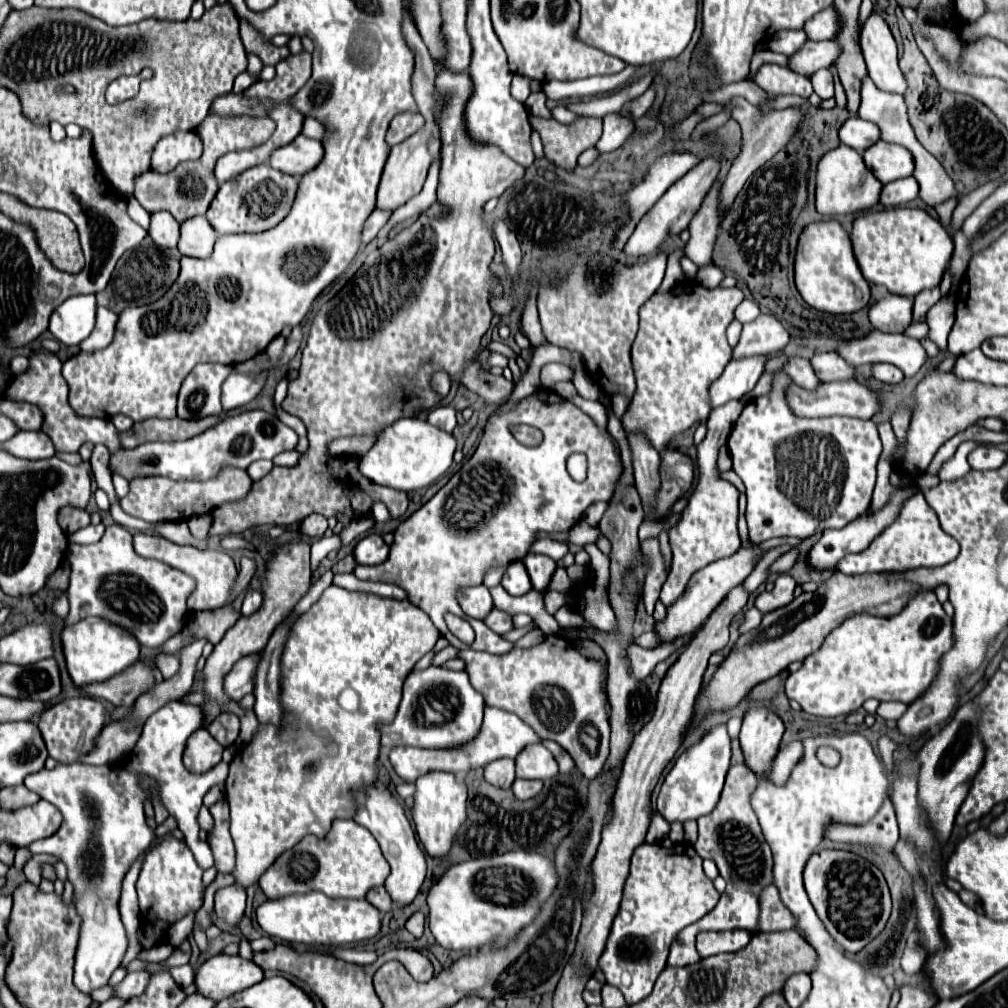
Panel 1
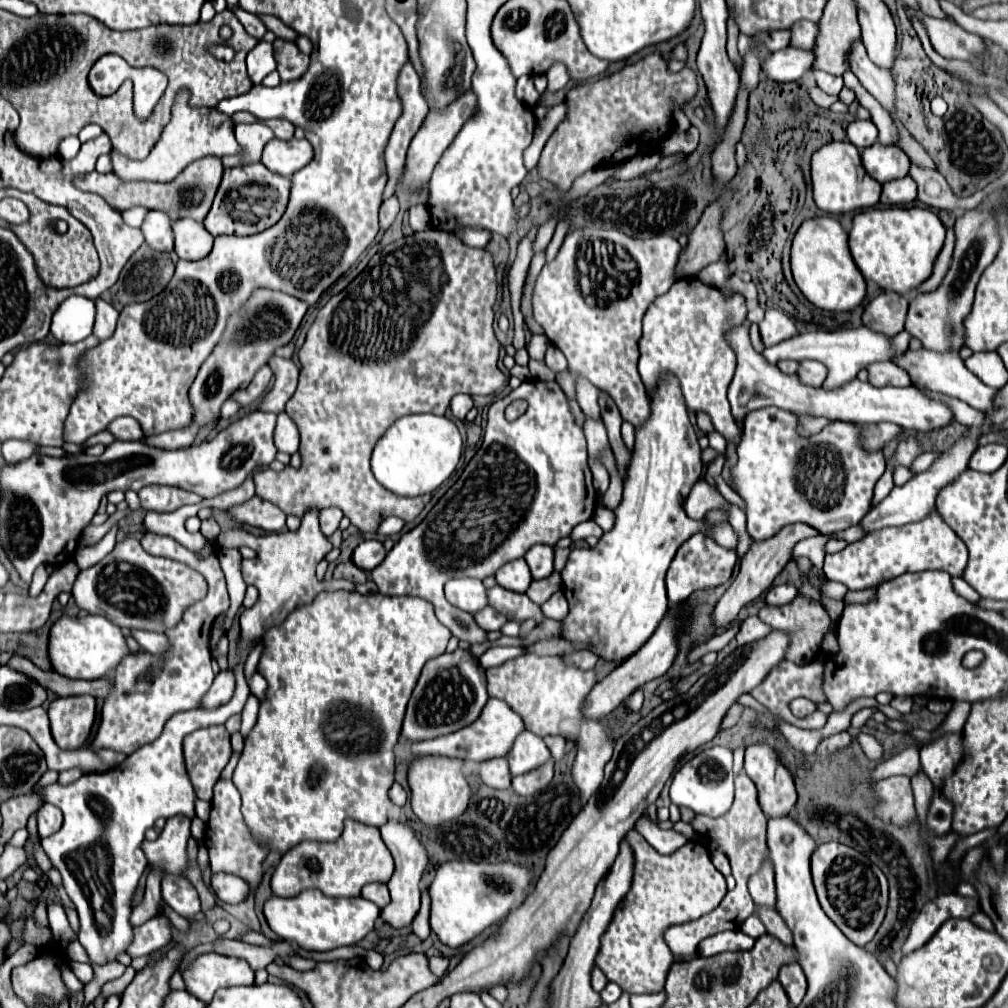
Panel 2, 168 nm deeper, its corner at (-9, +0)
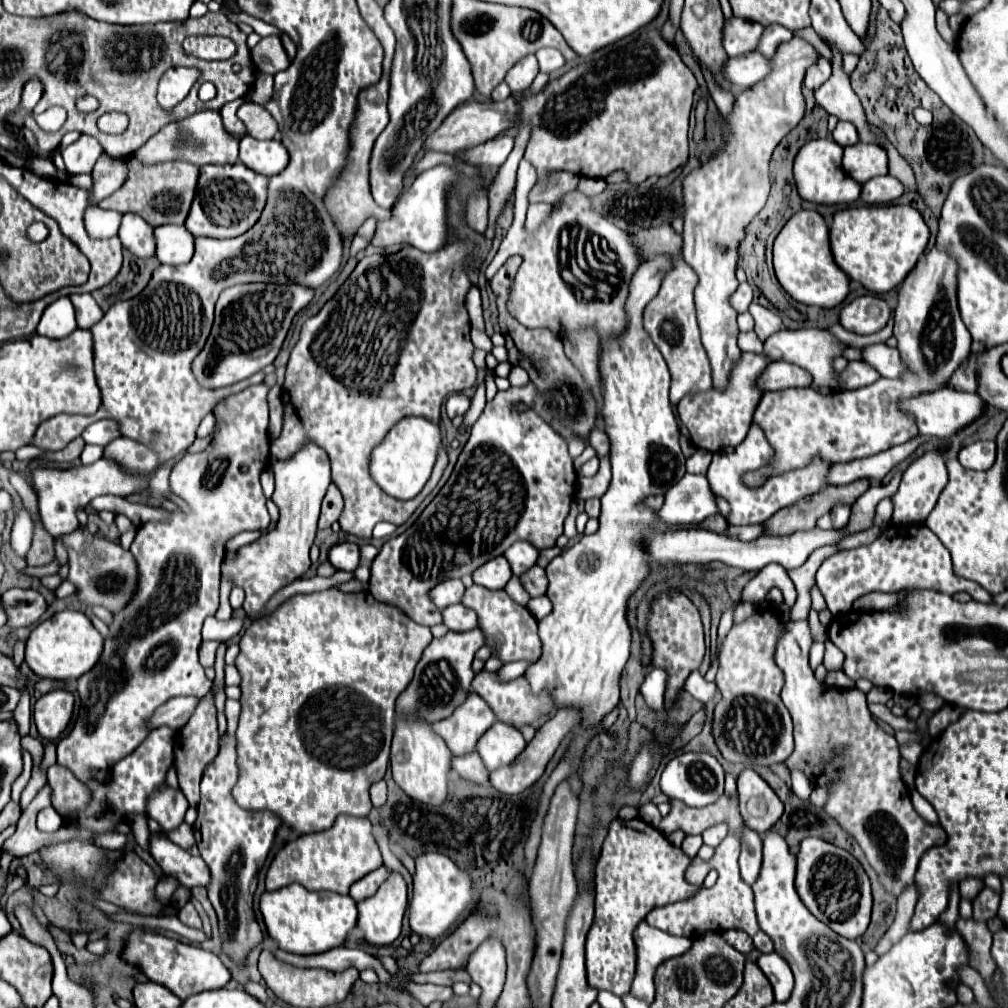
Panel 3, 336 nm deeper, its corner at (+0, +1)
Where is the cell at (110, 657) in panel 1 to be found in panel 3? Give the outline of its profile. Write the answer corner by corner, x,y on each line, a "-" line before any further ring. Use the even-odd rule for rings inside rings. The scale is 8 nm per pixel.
60,611
54,617
38,623
26,641
26,663
38,677
76,681
80,675
88,673
100,659
104,639
92,621
82,611

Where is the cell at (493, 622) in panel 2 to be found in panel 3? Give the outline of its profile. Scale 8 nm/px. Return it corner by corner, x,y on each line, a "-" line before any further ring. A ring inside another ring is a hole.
462,603
446,607
442,611
442,617
444,617
444,625
450,631
470,631
478,627
478,615

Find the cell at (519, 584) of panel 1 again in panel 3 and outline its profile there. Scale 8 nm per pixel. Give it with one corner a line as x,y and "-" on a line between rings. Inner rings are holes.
500,555
500,557
494,557
490,563
484,563
480,569
476,569
472,577
474,577
474,583
482,587
504,589
512,577
512,569
510,569
508,559

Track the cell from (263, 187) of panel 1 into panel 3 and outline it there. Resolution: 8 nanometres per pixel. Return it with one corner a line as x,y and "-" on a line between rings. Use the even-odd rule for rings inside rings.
244,163
236,165
204,165
200,169
196,197
186,219
186,229
198,237
238,237
252,229
260,219
268,199
268,177
248,169

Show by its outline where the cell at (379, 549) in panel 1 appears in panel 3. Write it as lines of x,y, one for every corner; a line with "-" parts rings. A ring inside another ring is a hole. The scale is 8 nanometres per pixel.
338,543
330,549
328,561
340,571
356,571
360,563
360,547
356,543

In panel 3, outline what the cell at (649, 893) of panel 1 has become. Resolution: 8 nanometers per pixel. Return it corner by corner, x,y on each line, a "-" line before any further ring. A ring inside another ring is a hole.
614,819
608,829
608,837
604,841
604,855
600,855
596,863
596,915
594,923
588,931
586,939
586,971
588,983
598,991
606,989
618,997
626,995
632,987
632,979
636,973
636,943
634,931
638,923
644,921
648,911
656,907
664,907
668,903
686,901
694,897
702,887
692,885
686,881
686,869
690,867
692,859
676,845
672,845
658,829
644,823
642,819

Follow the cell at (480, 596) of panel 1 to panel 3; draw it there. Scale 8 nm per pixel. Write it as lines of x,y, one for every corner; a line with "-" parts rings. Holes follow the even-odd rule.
448,579
448,581
442,581
438,583
432,591
430,591
430,599
434,601
436,607
444,609
448,605
454,605
454,603
460,603
462,597
464,597
464,583
460,579

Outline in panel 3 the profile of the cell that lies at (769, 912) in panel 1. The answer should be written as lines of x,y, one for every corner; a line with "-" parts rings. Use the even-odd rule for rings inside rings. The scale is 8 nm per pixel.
744,829
742,853
740,853
740,875
744,883
756,883
762,867
762,839
756,831

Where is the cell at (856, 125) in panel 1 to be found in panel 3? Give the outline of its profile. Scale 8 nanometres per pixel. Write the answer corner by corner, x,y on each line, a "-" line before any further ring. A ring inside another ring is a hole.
838,121
836,129
832,131
832,137
834,137
834,141
836,141
838,145
842,145
842,147
854,145
854,143
860,141
858,131
856,131
856,125
852,125
852,123
848,123
848,121

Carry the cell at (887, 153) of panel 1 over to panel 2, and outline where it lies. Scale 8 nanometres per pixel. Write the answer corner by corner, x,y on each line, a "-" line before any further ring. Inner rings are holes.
875,142
861,152
861,164
871,178
885,184
889,180
905,178
909,174
911,162
899,146
883,146

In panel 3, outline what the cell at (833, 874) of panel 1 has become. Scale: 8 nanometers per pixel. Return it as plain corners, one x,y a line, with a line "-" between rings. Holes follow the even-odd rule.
816,837
804,839
796,857
796,891
810,913
838,935
858,939
866,931
872,911
872,887
860,861
848,851

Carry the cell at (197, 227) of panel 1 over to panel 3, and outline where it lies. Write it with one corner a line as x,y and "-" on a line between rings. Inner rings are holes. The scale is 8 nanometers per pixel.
160,225
156,235
156,257
166,265
184,265
194,255
194,235
184,225

